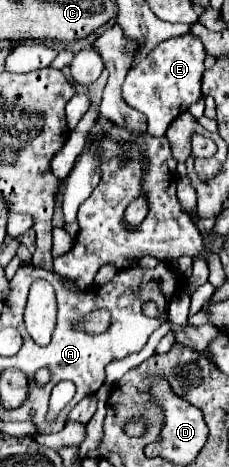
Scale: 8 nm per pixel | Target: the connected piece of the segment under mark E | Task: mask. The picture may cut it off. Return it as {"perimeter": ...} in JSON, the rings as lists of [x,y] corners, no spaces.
{"perimeter":[[[186,33],[160,43],[144,61],[140,61],[140,65],[128,71],[126,81],[122,85],[122,97],[130,107],[146,115],[148,133],[152,133],[154,137],[162,137],[168,125],[180,113],[184,113],[192,103],[204,97],[202,93],[202,75],[206,69],[204,59],[206,53],[202,41]]]}

